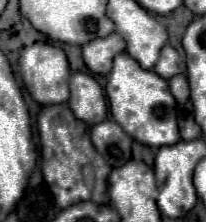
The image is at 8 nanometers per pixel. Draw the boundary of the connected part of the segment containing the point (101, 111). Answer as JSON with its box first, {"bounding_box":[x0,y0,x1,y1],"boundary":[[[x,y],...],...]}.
{"bounding_box":[69,72,107,126],"boundary":[[[75,72],[71,76],[71,98],[69,108],[73,110],[75,118],[83,120],[89,126],[95,126],[107,118],[107,100],[101,86],[83,72]]]}

